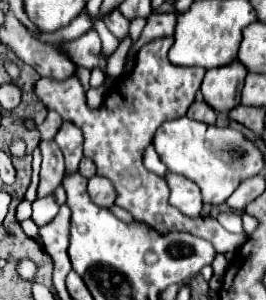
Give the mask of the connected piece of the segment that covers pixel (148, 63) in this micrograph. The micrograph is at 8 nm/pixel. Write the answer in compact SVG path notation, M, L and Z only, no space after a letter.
M162 37L162 39L156 39L148 45L144 45L140 49L140 53L136 55L136 65L130 73L124 73L120 75L108 89L106 93L106 103L102 103L98 109L90 109L86 105L86 93L84 93L84 87L82 83L78 81L78 77L70 77L66 81L54 81L54 79L46 79L42 77L38 83L36 83L36 95L38 99L48 107L48 109L54 109L60 113L62 119L66 119L62 123L62 129L56 133L54 141L58 143L60 151L64 153L64 159L66 159L66 169L74 169L78 167L80 159L86 155L88 159L92 159L96 163L96 175L102 175L102 177L108 177L116 189L116 205L130 211L134 219L140 219L142 223L150 223L150 227L154 227L156 231L162 231L162 233L168 233L168 231L192 231L192 235L196 237L202 237L206 241L214 241L214 247L216 249L224 249L226 251L238 251L242 247L242 243L246 241L244 235L234 235L234 233L228 233L216 219L212 217L186 217L184 213L180 213L176 207L172 207L168 203L168 185L162 177L150 173L144 163L142 163L142 157L144 157L144 151L146 147L152 143L154 139L154 133L156 129L168 121L168 119L176 119L176 117L182 117L186 115L188 107L192 105L194 101L194 95L196 91L200 89L200 83L204 79L204 73L206 69L202 67L178 67L178 65L172 65L168 61L168 49L172 45L172 37Z

